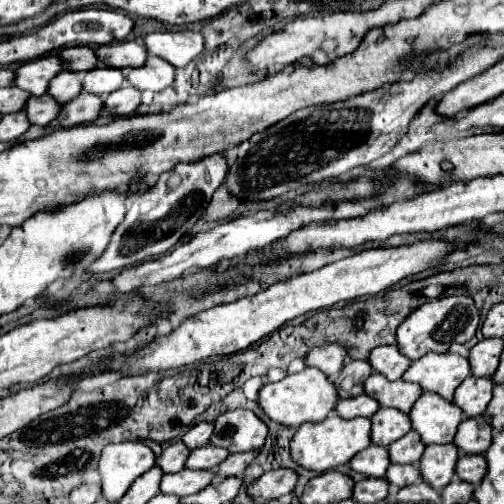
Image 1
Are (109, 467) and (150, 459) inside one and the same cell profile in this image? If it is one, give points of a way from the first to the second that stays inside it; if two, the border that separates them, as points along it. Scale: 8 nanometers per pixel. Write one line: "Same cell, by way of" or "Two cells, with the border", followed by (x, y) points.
Same cell, by way of (129, 471)

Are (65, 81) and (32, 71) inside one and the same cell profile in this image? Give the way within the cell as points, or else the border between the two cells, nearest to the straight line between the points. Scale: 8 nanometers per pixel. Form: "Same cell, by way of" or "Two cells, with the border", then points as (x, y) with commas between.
Two cells, with the border (48, 93), (49, 83), (52, 81), (52, 78), (55, 78), (58, 74), (60, 74), (61, 71), (64, 71), (66, 68)

